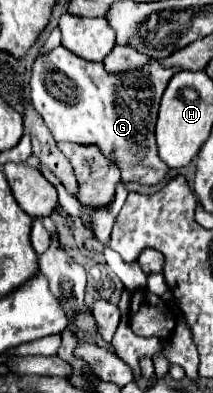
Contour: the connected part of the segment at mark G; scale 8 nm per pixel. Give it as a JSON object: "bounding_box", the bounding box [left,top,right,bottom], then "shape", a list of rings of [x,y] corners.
{"bounding_box":[31,45,177,185],"shape":[[[63,45],[47,51],[47,53],[37,53],[35,61],[33,61],[33,69],[31,69],[31,101],[33,101],[33,107],[37,109],[37,113],[43,117],[47,129],[53,133],[55,141],[71,141],[71,143],[93,143],[93,145],[99,145],[101,151],[105,155],[109,155],[119,167],[121,167],[121,179],[123,181],[139,181],[139,183],[145,183],[145,185],[153,185],[157,181],[161,181],[167,173],[167,165],[157,157],[157,145],[155,145],[155,119],[157,119],[157,109],[159,109],[159,101],[161,101],[161,95],[169,83],[169,79],[177,73],[177,69],[163,69],[157,61],[151,61],[149,65],[145,65],[143,69],[133,69],[133,71],[125,71],[125,73],[117,73],[117,75],[111,75],[103,69],[101,63],[91,63],[91,61],[85,61],[77,55],[73,55],[69,49],[65,49]]]}

